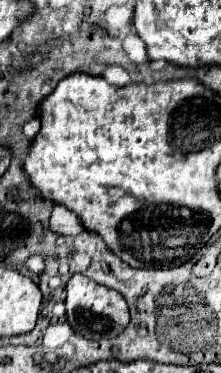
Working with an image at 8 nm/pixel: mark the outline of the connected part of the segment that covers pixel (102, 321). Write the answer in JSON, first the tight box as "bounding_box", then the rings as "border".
{"bounding_box":[66,274,130,340],"border":[[[72,274],[72,278],[66,284],[66,316],[68,324],[74,328],[78,336],[84,336],[88,340],[102,340],[102,338],[114,338],[124,332],[124,328],[130,322],[126,300],[120,292],[106,288],[84,274]]]}

